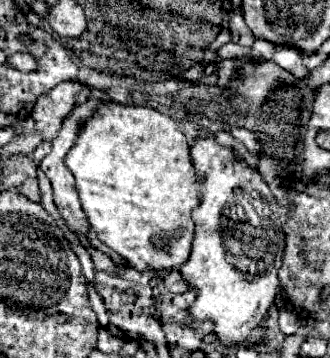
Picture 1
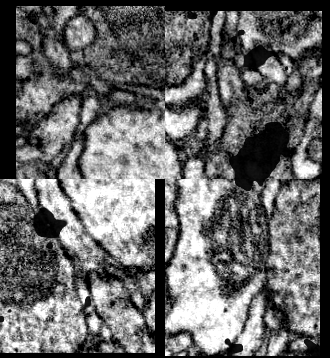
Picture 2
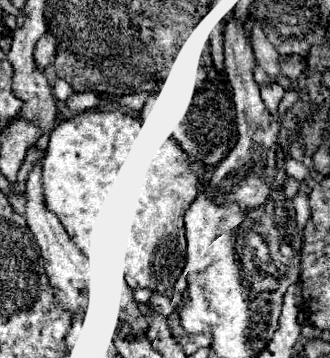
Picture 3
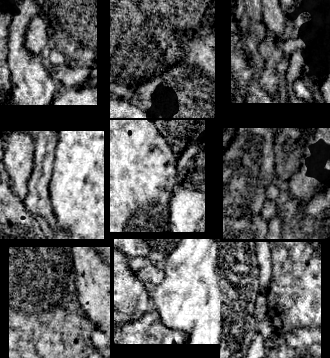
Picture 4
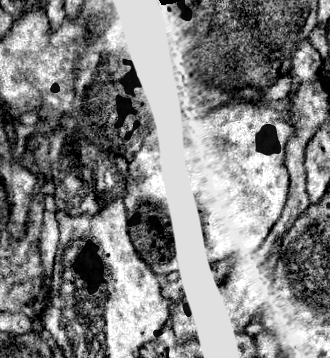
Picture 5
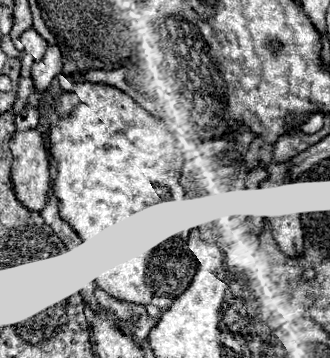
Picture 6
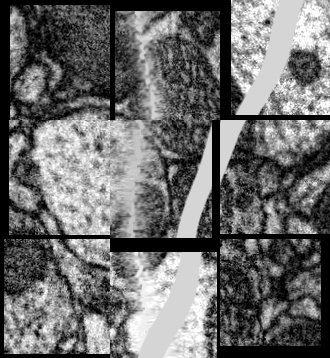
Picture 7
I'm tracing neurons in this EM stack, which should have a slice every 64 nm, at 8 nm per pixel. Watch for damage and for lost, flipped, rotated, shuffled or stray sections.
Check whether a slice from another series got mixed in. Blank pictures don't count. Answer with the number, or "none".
none

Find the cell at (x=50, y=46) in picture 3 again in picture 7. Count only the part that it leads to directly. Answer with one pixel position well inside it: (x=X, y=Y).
(x=29, y=86)

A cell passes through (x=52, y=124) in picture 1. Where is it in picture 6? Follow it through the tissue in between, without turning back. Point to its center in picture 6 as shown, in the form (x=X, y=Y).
(x=31, y=184)

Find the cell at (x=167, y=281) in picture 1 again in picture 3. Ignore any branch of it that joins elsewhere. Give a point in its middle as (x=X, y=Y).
(x=160, y=304)

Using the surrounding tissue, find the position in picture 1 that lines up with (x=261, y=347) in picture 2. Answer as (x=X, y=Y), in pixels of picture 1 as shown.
(x=272, y=349)

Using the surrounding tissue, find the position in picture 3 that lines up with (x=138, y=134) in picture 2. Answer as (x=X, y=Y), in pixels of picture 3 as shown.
(x=108, y=139)

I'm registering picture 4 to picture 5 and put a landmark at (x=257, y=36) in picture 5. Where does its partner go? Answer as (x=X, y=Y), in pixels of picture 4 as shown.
(x=83, y=19)

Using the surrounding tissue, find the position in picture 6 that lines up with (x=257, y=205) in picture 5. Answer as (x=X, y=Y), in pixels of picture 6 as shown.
(x=91, y=199)

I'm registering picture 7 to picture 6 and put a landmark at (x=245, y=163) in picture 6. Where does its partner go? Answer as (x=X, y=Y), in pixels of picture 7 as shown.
(x=264, y=178)

